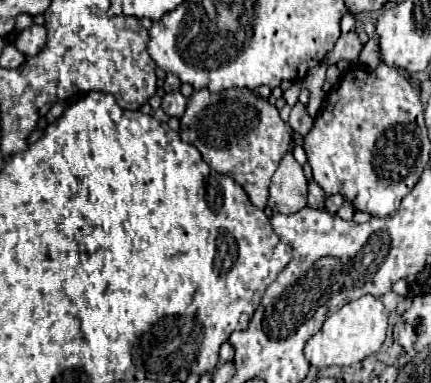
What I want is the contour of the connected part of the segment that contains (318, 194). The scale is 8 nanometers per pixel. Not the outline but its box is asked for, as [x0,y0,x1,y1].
[307,184,325,210]

